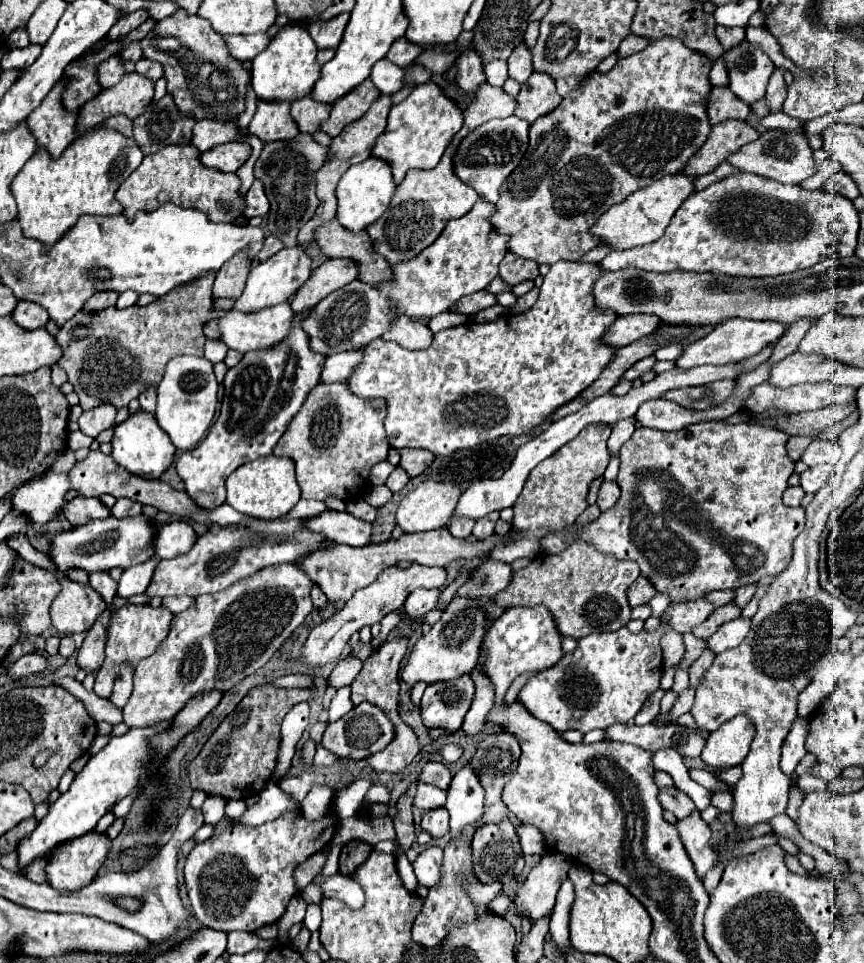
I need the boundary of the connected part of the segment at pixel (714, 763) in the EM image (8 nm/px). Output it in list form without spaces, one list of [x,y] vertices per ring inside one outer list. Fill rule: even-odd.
[[[738,715],[708,735],[700,757],[714,771],[736,767],[748,755],[754,735],[756,727],[750,717]]]

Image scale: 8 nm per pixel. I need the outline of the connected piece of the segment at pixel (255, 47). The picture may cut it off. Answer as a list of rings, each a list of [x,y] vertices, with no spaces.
[[[256,33],[256,35],[226,35],[224,39],[228,43],[228,49],[230,49],[232,57],[238,59],[238,61],[254,59],[272,41],[272,37],[268,33]]]

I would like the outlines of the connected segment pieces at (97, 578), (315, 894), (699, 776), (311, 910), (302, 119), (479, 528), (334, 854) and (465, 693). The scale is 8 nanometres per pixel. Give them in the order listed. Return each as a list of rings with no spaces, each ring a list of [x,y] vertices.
[[[106,571],[96,573],[96,575],[90,575],[90,585],[92,585],[92,589],[96,589],[102,595],[102,599],[108,605],[112,603],[114,595],[116,595],[116,589],[118,589],[118,583]]]
[[[315,881],[308,884],[300,895],[307,904],[319,904],[323,899],[321,887]]]
[[[689,769],[689,775],[692,780],[704,786],[705,788],[712,790],[716,789],[716,791],[731,791],[733,786],[728,785],[719,779],[716,779],[713,772],[709,772],[704,769]]]
[[[308,905],[304,925],[306,925],[310,931],[318,931],[318,927],[320,927],[320,905]]]
[[[310,97],[292,103],[292,119],[296,121],[300,133],[314,135],[316,131],[320,131],[320,125],[322,121],[328,119],[328,115],[330,115],[330,107],[324,107],[322,103],[316,103]]]
[[[494,511],[492,515],[486,515],[484,519],[478,519],[476,521],[476,525],[474,525],[474,529],[472,529],[472,535],[476,537],[476,539],[488,539],[490,535],[492,535],[492,531],[494,531],[494,525],[496,525],[496,521],[498,521],[498,513]]]
[[[336,845],[333,846],[327,856],[327,861],[325,866],[323,867],[321,874],[322,880],[328,878],[329,876],[333,876],[339,871],[339,855],[341,853],[342,847],[344,845]]]
[[[470,675],[426,687],[422,699],[422,719],[426,727],[440,727],[450,733],[460,731],[464,715],[472,703],[472,695],[474,687]]]

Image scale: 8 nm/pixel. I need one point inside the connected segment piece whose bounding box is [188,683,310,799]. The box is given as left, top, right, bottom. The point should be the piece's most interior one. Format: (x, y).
(240, 757)

